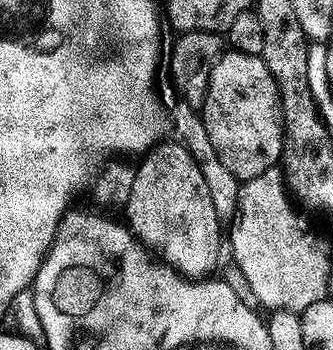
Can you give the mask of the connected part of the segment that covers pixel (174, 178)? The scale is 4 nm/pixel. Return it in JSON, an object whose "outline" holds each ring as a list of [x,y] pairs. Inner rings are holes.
{"outline":[[[168,139],[156,146],[154,149],[148,150],[143,154],[142,160],[136,165],[136,174],[134,175],[134,187],[130,187],[130,195],[126,206],[126,224],[131,229],[133,235],[144,244],[149,251],[156,255],[162,255],[162,260],[165,265],[169,265],[176,272],[189,279],[204,279],[209,276],[208,273],[216,265],[216,256],[220,253],[220,229],[222,222],[218,219],[218,215],[214,211],[214,199],[210,199],[210,190],[206,187],[206,178],[203,177],[202,171],[198,171],[198,163],[194,163],[194,159],[190,155],[190,151],[186,146],[177,143],[175,140]]]}

